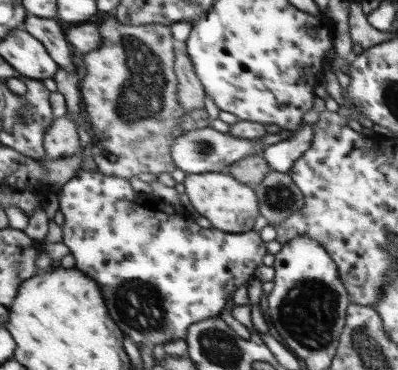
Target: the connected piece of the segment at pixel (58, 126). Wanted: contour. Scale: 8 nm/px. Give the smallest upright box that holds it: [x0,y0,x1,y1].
[45,117,83,159]

